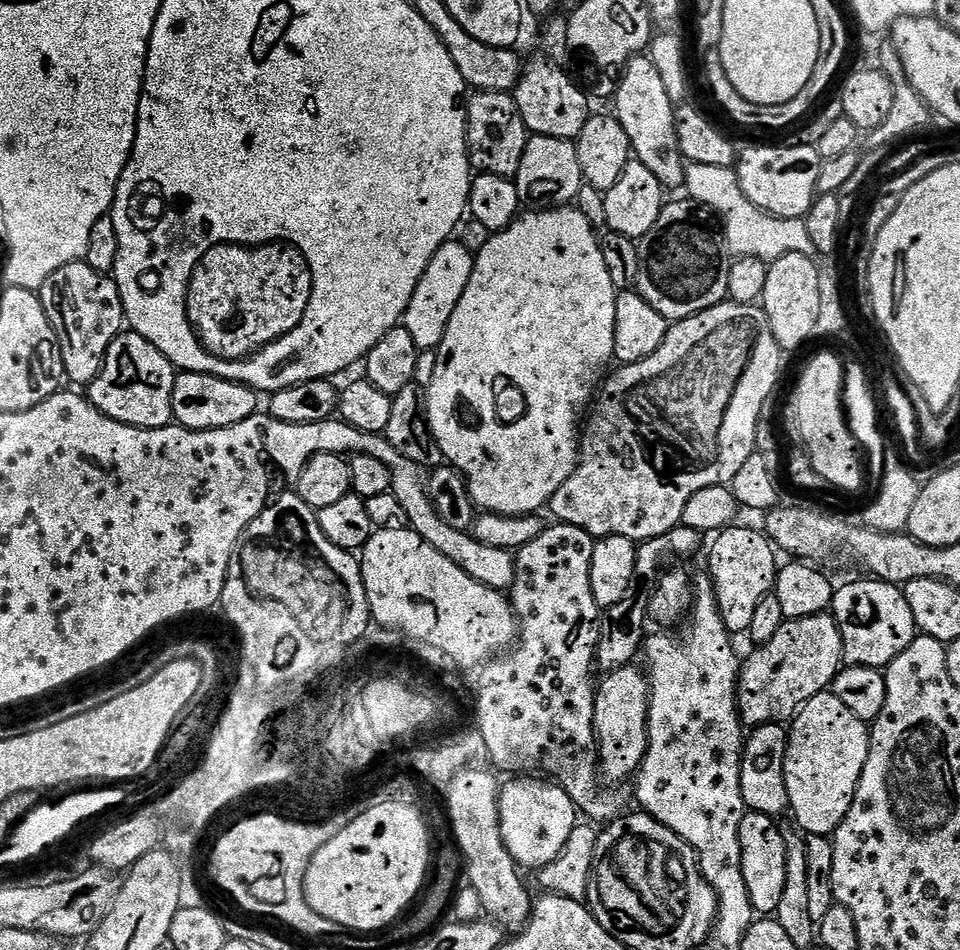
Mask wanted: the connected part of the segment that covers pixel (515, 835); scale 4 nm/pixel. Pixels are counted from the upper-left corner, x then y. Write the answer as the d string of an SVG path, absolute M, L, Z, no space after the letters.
M524 774L509 780L512 781L505 783L500 789L502 842L521 869L545 868L547 864L554 862L554 858L558 858L558 854L562 854L566 838L570 838L570 834L576 829L576 804L564 788L547 778Z

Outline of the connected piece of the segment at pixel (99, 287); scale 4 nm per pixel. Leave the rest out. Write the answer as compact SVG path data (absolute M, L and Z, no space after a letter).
M85 259L69 260L62 270L54 270L54 274L44 278L38 295L62 350L65 377L81 386L92 384L102 370L110 342L114 342L126 324L115 279L107 272L94 270Z

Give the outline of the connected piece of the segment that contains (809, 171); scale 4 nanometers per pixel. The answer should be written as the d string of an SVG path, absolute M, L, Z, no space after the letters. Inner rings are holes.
M811 143L797 148L748 148L739 153L735 172L741 188L754 206L778 219L804 218L815 203L822 161Z

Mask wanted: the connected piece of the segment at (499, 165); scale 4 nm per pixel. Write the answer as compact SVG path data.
M477 92L467 97L468 110L468 159L477 173L498 174L498 178L513 179L518 174L518 165L522 162L522 150L526 150L529 138L526 122L522 122L522 114L516 105L516 97L512 92Z

